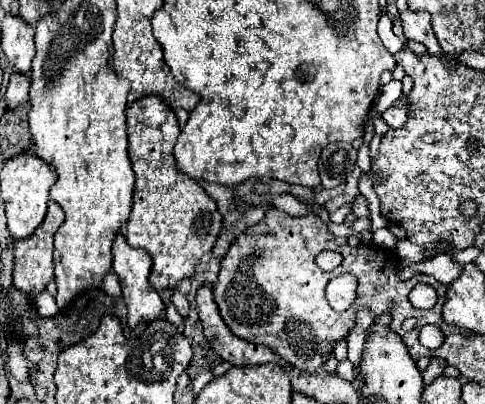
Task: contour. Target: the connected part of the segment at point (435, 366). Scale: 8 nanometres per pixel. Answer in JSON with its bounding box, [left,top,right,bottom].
[423,359,447,383]

